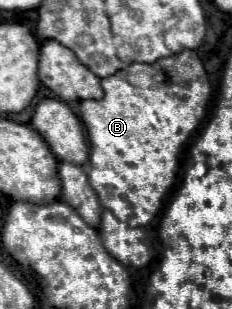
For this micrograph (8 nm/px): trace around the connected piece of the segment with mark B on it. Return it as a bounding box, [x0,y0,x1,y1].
[80,50,212,228]

